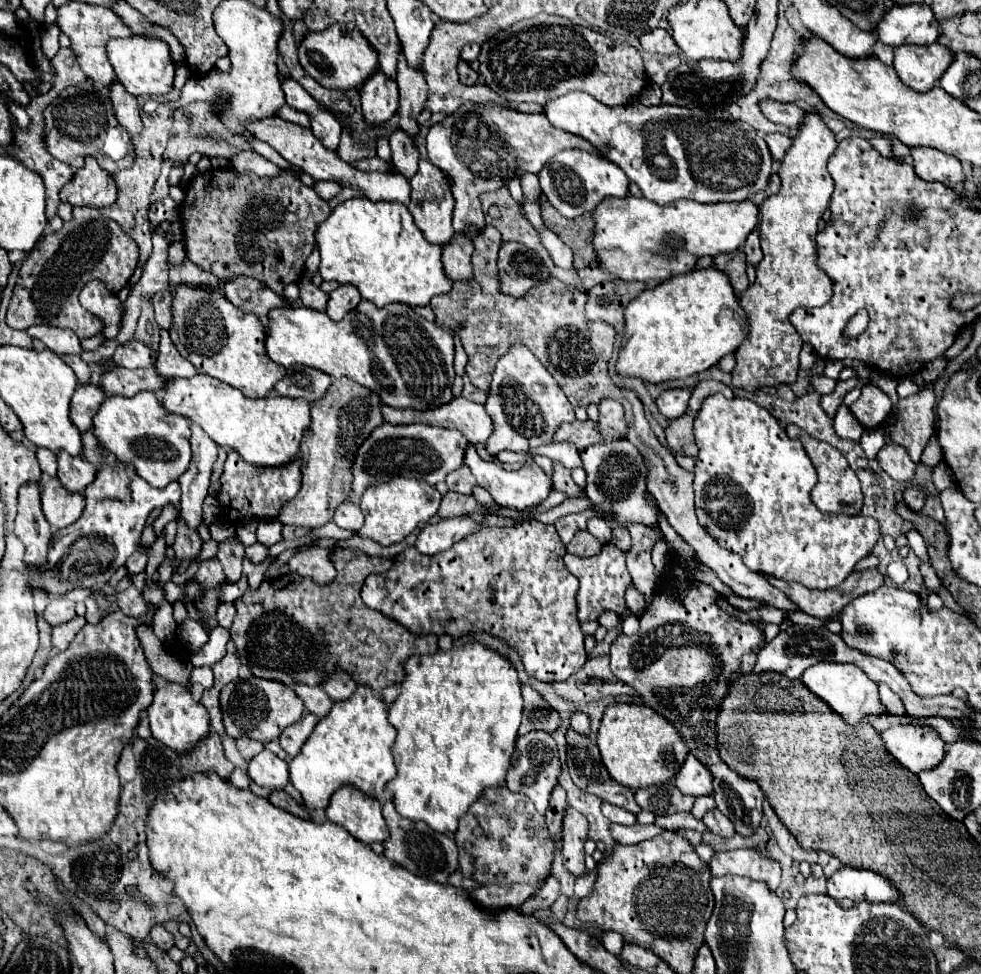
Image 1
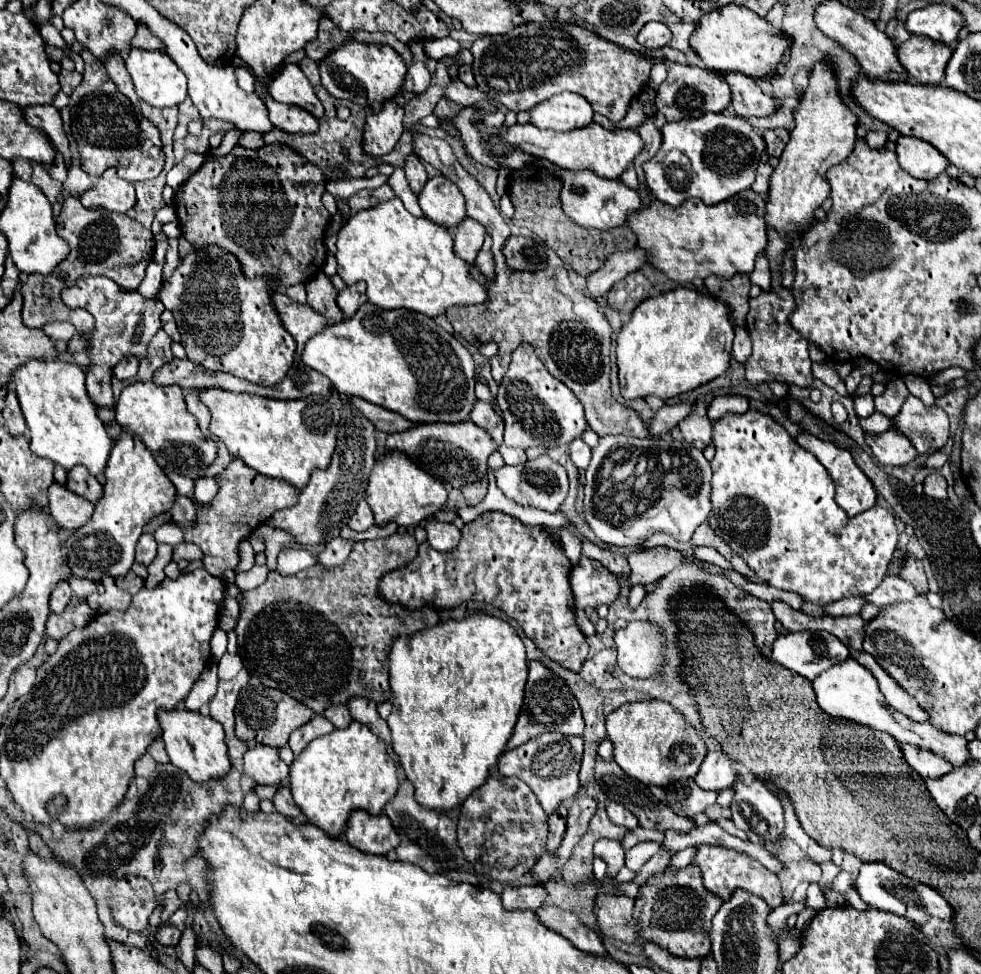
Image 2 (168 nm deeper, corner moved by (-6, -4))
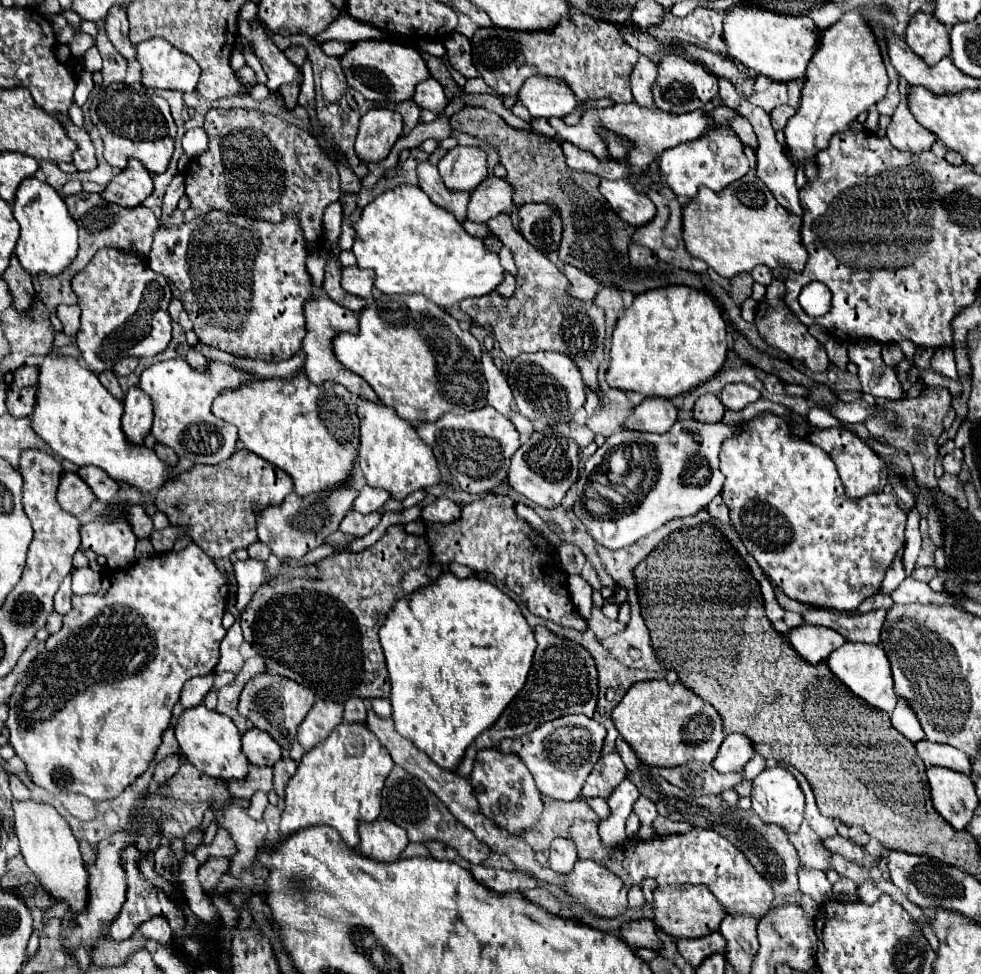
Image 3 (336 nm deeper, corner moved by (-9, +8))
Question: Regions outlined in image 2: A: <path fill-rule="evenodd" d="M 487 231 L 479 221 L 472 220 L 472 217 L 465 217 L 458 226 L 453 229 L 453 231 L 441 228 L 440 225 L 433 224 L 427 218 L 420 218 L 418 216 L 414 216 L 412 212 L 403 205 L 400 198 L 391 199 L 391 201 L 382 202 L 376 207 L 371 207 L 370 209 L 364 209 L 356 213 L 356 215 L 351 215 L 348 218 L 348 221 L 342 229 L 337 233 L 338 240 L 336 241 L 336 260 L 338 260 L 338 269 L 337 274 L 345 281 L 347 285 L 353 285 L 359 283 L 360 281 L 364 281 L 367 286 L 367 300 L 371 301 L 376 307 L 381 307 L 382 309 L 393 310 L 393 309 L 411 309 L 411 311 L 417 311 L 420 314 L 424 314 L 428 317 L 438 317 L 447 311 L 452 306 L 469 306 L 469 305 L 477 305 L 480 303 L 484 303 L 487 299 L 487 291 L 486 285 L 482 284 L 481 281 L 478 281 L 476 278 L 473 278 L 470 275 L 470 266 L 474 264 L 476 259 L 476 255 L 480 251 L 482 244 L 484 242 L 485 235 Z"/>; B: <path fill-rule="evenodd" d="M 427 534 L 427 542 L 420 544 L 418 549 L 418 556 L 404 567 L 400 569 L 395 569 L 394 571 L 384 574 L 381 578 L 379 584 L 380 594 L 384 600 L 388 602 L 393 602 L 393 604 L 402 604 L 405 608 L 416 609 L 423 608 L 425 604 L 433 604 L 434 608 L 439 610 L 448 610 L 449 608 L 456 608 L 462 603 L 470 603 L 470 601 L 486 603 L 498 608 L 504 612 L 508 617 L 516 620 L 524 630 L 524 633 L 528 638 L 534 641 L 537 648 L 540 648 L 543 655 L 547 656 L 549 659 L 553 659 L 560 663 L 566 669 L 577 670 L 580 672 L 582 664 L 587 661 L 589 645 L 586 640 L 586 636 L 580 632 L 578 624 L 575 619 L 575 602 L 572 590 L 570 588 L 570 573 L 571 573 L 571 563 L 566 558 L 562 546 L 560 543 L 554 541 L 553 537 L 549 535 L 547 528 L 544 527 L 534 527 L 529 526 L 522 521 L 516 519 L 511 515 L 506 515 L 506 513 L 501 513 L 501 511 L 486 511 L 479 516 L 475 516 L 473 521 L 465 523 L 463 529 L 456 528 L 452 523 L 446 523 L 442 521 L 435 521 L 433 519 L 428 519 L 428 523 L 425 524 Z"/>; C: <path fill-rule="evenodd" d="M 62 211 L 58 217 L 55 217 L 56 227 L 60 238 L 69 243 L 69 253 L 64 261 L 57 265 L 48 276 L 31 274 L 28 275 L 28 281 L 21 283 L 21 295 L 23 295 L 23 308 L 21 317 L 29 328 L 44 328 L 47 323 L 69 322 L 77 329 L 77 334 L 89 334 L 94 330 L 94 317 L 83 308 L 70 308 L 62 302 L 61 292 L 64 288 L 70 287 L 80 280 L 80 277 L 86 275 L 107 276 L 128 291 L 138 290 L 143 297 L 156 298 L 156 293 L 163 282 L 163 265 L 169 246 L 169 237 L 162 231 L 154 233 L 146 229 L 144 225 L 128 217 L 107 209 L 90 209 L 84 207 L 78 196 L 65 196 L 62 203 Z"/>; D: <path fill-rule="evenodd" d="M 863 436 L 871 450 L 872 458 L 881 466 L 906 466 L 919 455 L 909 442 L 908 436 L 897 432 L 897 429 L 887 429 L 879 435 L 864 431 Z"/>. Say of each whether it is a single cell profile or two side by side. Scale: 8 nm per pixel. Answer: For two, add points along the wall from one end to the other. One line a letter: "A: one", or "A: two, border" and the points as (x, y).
A: two, border (452, 231), (454, 253), (471, 264)
B: two, border (461, 530), (457, 544), (445, 552), (438, 551), (427, 542)
C: two, border (155, 233), (154, 248), (146, 265), (144, 276), (137, 286), (138, 289)
D: one

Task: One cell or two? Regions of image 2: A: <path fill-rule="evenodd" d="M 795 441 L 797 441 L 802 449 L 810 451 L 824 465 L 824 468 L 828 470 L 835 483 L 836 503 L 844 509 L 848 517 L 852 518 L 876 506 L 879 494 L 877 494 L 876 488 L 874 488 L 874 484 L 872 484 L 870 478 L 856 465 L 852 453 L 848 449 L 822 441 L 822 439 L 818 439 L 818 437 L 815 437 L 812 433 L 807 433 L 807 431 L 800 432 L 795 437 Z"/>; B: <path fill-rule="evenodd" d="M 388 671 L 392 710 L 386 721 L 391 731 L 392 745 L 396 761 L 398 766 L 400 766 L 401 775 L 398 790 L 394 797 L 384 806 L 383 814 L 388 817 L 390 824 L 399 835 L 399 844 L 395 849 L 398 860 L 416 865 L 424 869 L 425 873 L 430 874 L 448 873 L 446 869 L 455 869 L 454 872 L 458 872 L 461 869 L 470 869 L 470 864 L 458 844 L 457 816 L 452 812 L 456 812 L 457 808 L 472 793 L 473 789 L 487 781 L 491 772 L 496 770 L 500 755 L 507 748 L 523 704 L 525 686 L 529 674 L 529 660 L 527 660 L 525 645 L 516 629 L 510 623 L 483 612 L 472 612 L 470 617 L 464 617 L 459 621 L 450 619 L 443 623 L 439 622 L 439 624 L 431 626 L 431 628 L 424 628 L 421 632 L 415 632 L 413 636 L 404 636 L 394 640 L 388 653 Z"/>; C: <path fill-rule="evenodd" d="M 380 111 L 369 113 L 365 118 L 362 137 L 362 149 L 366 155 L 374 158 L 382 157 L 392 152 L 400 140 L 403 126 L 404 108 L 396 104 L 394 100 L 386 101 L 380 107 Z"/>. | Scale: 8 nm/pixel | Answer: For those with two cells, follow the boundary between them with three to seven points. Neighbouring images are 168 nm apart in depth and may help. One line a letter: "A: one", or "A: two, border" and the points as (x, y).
A: one
B: two, border (401, 775), (404, 775), (411, 782), (414, 797), (425, 807), (451, 812)
C: one

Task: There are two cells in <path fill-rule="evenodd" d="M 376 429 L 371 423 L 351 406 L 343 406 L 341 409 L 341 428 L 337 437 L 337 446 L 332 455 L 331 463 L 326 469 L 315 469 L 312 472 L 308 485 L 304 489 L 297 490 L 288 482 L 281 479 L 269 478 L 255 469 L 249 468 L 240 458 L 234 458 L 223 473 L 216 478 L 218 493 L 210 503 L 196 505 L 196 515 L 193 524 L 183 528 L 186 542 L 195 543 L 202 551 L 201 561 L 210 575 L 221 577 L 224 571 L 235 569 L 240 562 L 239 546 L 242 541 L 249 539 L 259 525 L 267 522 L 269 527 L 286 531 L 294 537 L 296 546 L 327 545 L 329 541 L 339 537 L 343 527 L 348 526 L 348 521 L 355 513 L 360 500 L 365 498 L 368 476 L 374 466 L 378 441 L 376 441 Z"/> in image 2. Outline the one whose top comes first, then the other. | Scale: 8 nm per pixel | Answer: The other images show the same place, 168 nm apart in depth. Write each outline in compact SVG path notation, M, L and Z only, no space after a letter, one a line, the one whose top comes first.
M343 406L341 428L331 463L326 469L315 469L308 485L301 489L296 505L274 512L267 525L289 533L298 547L327 545L329 541L339 537L342 528L348 526L359 501L365 498L368 476L377 453L376 433L375 427L362 413L351 406Z
M234 458L224 469L224 472L219 473L216 483L218 483L218 493L210 503L196 505L193 524L183 528L183 535L186 542L195 543L202 551L201 561L207 573L215 575L215 577L221 577L224 571L235 569L240 562L240 543L245 539L249 539L259 525L268 522L274 512L296 505L301 490L297 490L288 482L281 481L281 479L269 478L257 473L255 469L249 468L248 465L243 463L240 458Z

